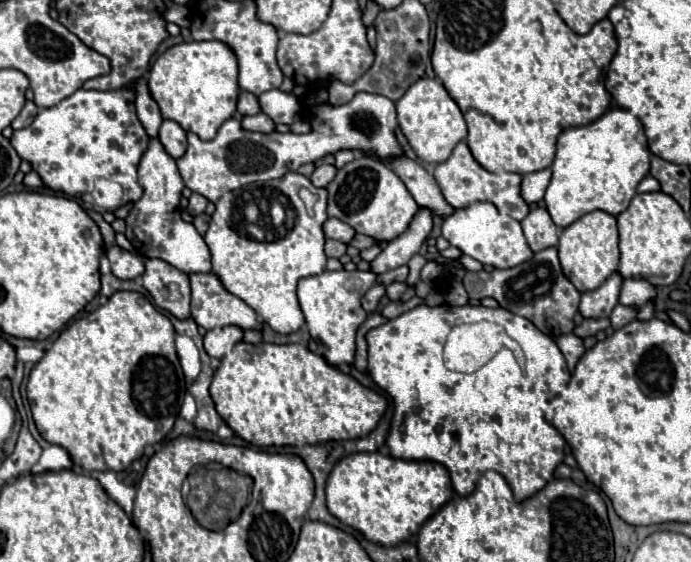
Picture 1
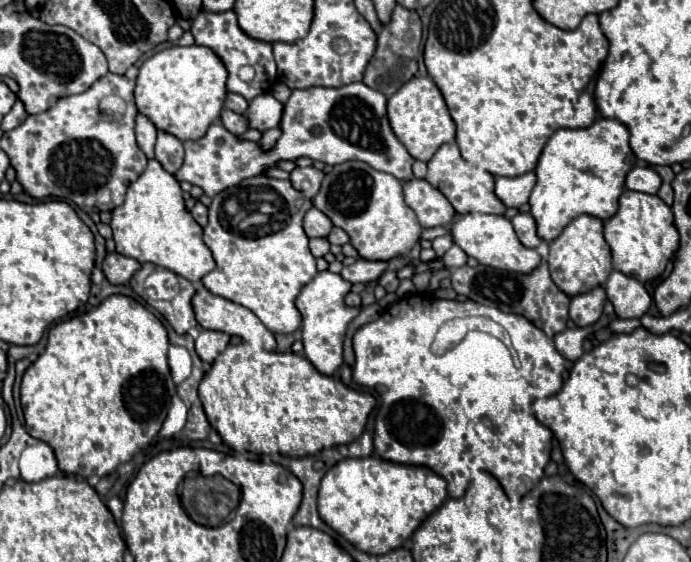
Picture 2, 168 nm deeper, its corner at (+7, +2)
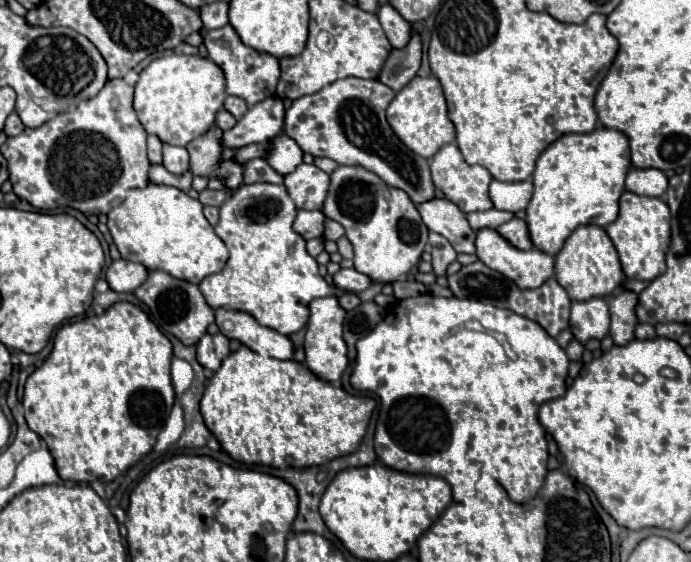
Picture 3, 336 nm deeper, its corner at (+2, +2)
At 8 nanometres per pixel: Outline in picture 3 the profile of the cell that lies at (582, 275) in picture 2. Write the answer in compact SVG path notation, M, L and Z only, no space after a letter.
M585 224L579 226L563 244L561 252L555 256L555 278L567 290L571 300L589 300L595 296L609 296L623 280L623 270L619 264L617 250L601 226Z

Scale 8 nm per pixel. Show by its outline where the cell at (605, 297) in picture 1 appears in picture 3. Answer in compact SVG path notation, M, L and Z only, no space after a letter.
M591 298L585 302L571 304L569 326L579 342L589 338L603 338L609 332L609 308L605 298Z

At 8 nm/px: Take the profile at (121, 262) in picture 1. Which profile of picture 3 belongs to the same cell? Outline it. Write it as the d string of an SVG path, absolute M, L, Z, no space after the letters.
M119 258L107 268L105 278L107 278L111 290L115 290L115 292L133 292L139 284L145 282L147 268L143 264Z

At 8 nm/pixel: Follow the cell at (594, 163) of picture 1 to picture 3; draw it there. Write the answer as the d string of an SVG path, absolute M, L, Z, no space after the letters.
M597 128L587 134L557 138L537 160L533 172L533 198L527 206L527 226L535 248L555 256L569 234L581 224L605 228L619 214L619 198L625 192L625 176L631 168L629 140L619 130Z

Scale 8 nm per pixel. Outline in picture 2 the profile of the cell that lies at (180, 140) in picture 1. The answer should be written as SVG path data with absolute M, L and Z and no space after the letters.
M158 132L156 140L156 160L162 164L162 168L170 174L174 174L182 162L184 162L184 146L182 142L166 132Z

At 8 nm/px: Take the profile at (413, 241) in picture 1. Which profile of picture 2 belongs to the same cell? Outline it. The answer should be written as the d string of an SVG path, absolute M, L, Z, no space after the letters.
M358 258L354 264L344 266L340 276L344 280L348 280L350 284L370 284L380 278L380 274L386 270L386 266L388 266L388 262L370 262L370 260Z

